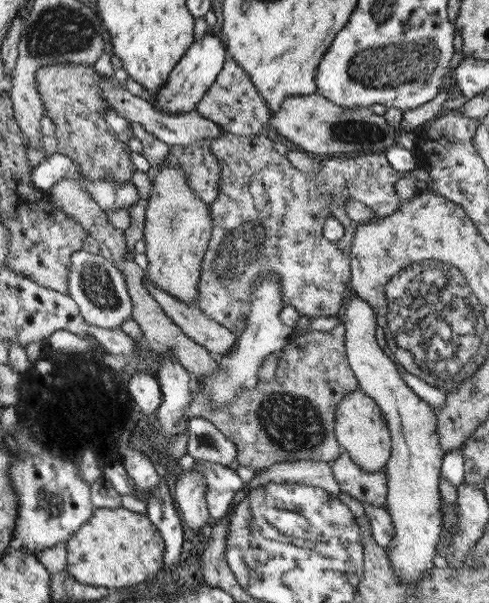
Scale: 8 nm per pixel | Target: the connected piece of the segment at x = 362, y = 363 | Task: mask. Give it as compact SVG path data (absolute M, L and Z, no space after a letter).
M350 291L344 308L340 313L341 323L347 328L345 331L345 346L347 346L347 358L349 365L359 383L360 390L371 396L381 408L390 430L392 440L392 453L387 461L387 510L393 520L393 539L387 547L387 558L391 562L391 568L399 574L399 582L415 586L423 574L436 566L438 561L437 540L443 530L443 511L441 511L441 494L439 493L440 472L444 457L436 426L436 416L432 408L422 400L404 381L393 360L387 357L377 339L377 321L375 311L369 302Z

